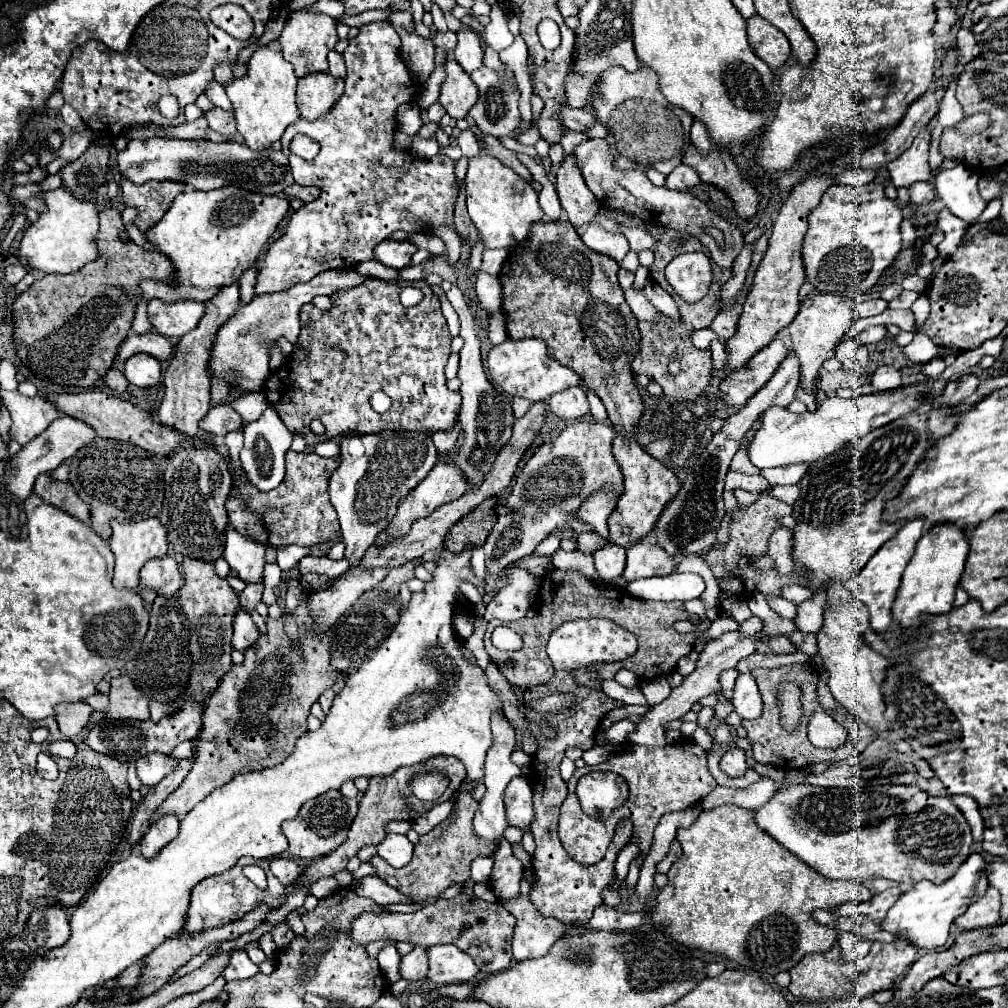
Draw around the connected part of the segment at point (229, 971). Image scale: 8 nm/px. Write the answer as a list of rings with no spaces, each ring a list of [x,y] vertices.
[[[232,950],[228,958],[228,966],[222,972],[222,978],[230,982],[230,980],[244,980],[256,974],[258,974],[258,966],[248,958],[248,954],[244,950]]]

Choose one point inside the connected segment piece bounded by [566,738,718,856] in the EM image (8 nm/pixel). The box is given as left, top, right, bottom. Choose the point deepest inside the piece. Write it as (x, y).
(661, 780)

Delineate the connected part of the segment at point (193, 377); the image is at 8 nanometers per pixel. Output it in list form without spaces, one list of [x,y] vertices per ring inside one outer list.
[[[238,284],[226,286],[216,294],[212,300],[206,302],[206,314],[200,320],[198,328],[188,332],[184,338],[180,338],[180,344],[176,346],[174,358],[170,360],[168,368],[164,370],[164,400],[158,408],[156,422],[162,426],[170,426],[178,432],[184,434],[184,438],[196,438],[198,436],[198,422],[206,416],[210,410],[208,404],[208,394],[210,394],[210,372],[208,372],[208,362],[210,362],[210,352],[216,340],[218,330],[230,320],[230,316],[238,310],[240,298],[238,298]]]

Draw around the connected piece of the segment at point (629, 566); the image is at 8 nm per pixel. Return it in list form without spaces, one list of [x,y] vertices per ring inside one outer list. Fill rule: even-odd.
[[[638,542],[626,550],[626,568],[622,578],[626,582],[634,582],[648,576],[666,576],[674,568],[674,558],[668,556],[660,546]]]

